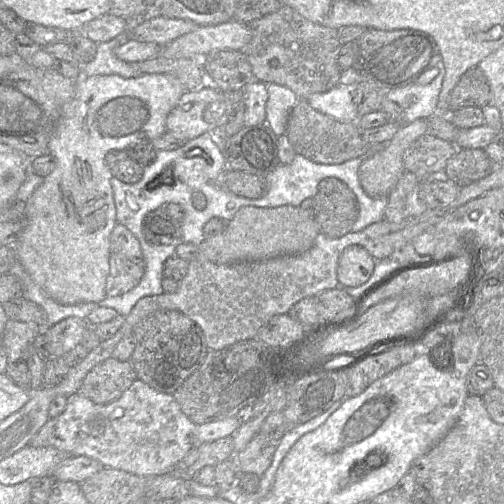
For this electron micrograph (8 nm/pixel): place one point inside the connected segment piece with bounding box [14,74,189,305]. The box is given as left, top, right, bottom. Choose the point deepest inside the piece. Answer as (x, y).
(65, 244)

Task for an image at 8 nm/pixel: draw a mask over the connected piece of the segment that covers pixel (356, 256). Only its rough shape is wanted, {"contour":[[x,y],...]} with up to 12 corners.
{"contour":[[361,246],[340,255],[342,288],[358,287],[373,274],[376,260]]}

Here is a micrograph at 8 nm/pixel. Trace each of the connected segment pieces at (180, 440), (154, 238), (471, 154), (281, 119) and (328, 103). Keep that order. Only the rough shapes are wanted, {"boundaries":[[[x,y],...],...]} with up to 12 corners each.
{"boundaries":[[[109,357],[28,445],[150,477],[194,446],[173,394]],[[164,207],[146,214],[145,239],[179,245],[182,222]],[[458,149],[444,171],[463,188],[495,168],[484,149]],[[268,84],[265,121],[282,136],[299,97]],[[338,85],[305,100],[338,122],[358,120],[350,87]]]}

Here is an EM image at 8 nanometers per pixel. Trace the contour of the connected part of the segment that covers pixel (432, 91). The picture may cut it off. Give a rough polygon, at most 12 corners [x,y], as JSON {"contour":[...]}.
{"contour":[[440,66],[427,85],[389,91],[403,111],[401,125],[437,113],[445,72]]}

